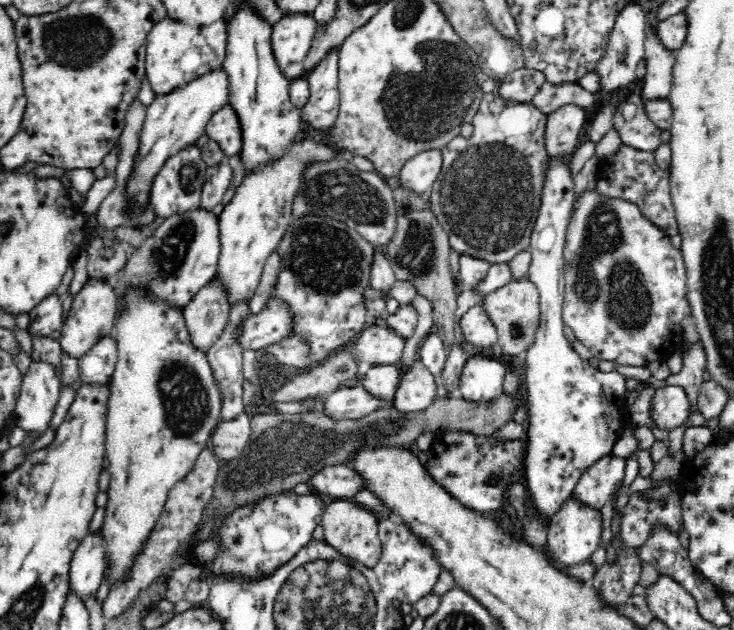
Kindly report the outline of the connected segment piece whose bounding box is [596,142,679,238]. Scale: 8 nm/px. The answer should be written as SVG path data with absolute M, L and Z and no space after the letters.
M621 142L614 154L606 156L599 176L600 183L596 188L600 193L604 193L614 200L628 201L633 205L638 205L645 218L662 230L667 238L679 234L675 208L671 201L670 171L661 169L656 164L654 153L643 152Z

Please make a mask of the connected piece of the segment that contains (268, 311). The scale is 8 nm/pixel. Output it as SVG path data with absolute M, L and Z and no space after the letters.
M272 297L258 314L252 314L244 320L238 339L245 349L263 350L292 336L294 322L290 303L282 297Z

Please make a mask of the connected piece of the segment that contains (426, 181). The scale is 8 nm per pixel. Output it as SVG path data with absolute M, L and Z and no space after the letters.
M442 149L425 150L406 161L398 174L399 184L422 194L438 180L442 164Z

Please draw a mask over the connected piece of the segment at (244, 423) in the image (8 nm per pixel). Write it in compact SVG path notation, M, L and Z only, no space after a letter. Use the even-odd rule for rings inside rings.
M242 414L236 420L223 421L217 427L210 450L219 461L234 461L244 451L251 437L251 419Z

